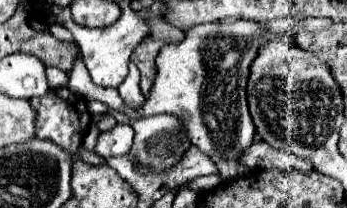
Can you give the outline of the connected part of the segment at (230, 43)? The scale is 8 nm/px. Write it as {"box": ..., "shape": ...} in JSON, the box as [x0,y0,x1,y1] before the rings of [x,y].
{"box":[68,19,262,181],"shape":[[[246,19],[194,25],[186,33],[186,39],[182,43],[162,47],[156,59],[158,73],[152,83],[150,95],[138,109],[124,109],[124,103],[116,89],[102,89],[94,85],[86,65],[82,63],[80,53],[74,61],[68,89],[84,95],[88,101],[98,99],[106,103],[112,111],[118,111],[132,121],[162,113],[174,115],[180,125],[186,127],[186,135],[192,145],[216,163],[222,181],[232,181],[248,171],[248,167],[240,159],[244,151],[252,145],[256,133],[246,103],[246,79],[250,75],[250,63],[254,61],[254,55],[258,55],[258,49],[262,45],[258,27],[260,25],[256,21]]]}

